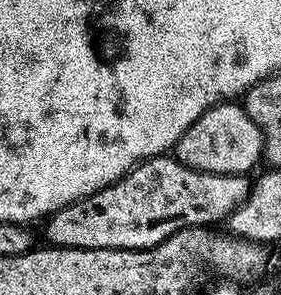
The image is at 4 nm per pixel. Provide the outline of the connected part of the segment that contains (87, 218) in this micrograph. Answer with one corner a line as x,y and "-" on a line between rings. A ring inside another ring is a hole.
166,154
164,156
152,156
149,160
144,160
136,168
129,169
121,179
116,180
114,184
109,187
99,190
95,194
85,196
83,199
77,201
76,204
69,204
65,208
60,208
54,212
52,216
48,217
45,228
45,236
50,245
55,248
128,248
128,249
147,249
155,247
157,244
163,242
168,236
176,236
185,228
196,228
198,226
211,226
219,220
224,221
229,217
233,211
238,208
245,199
249,197
249,190
251,187
251,180
248,175
238,174
235,176
228,176
227,174
215,174
214,172
200,172
195,168
189,168
188,165
182,164
177,159
176,155

